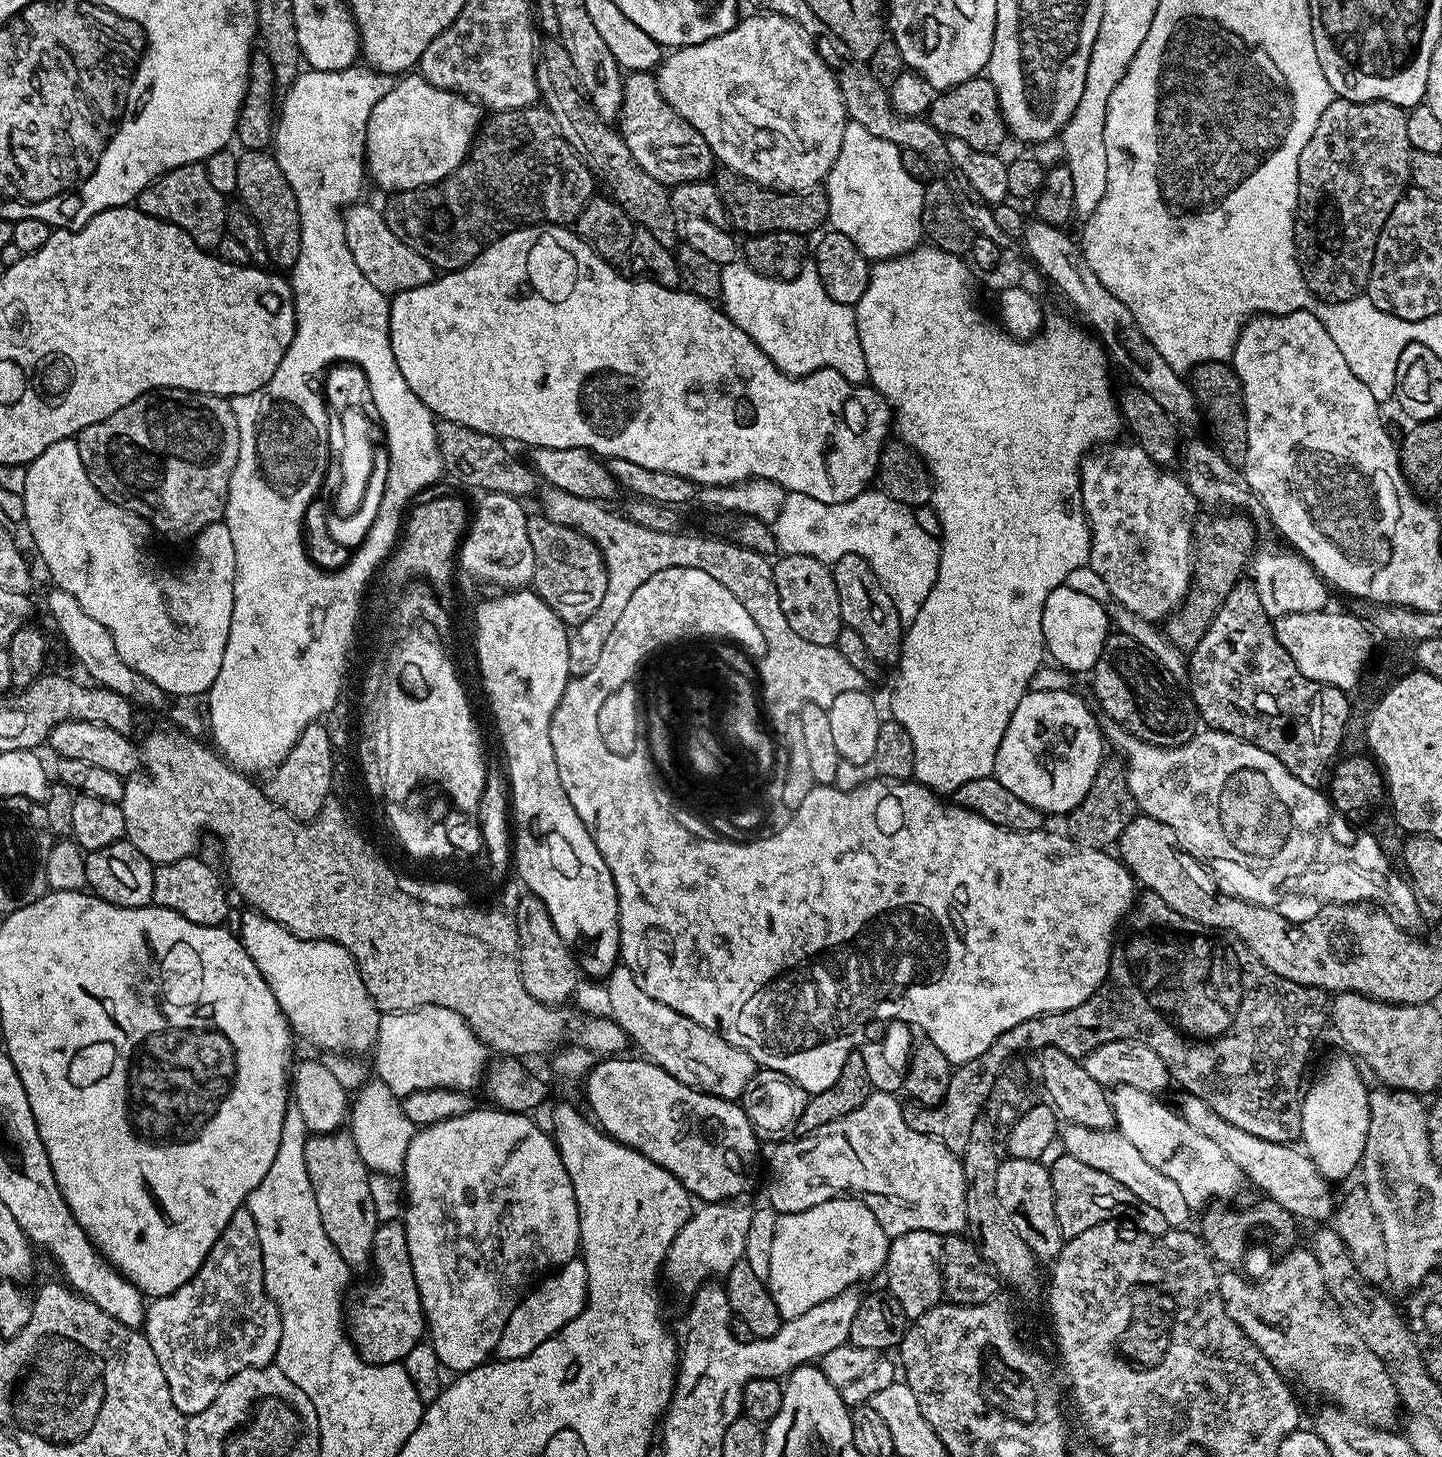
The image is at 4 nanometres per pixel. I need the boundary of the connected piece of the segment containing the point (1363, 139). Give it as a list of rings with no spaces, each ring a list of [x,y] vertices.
[[[1333,98],[1330,106],[1326,106],[1326,110],[1322,110],[1322,118],[1318,118],[1318,126],[1314,130],[1310,142],[1306,142],[1306,146],[1302,146],[1302,154],[1298,158],[1296,255],[1300,261],[1300,269],[1304,275],[1304,281],[1306,281],[1314,296],[1323,298],[1328,302],[1335,302],[1338,300],[1349,300],[1351,296],[1359,296],[1367,289],[1370,270],[1374,262],[1374,250],[1378,242],[1378,234],[1382,230],[1382,226],[1386,226],[1386,218],[1390,218],[1390,210],[1394,210],[1394,206],[1404,197],[1405,191],[1410,184],[1408,175],[1410,174],[1410,158],[1413,150],[1410,146],[1410,137],[1406,135],[1407,117],[1408,114],[1405,109],[1385,100],[1354,102],[1353,100]]]

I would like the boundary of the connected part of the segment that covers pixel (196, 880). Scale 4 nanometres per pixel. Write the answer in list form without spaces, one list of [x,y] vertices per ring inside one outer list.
[[[193,854],[186,858],[178,858],[178,862],[155,865],[152,904],[158,908],[174,910],[176,917],[186,918],[186,922],[219,928],[228,916],[229,889],[222,876],[220,881],[219,874],[206,861],[199,860],[198,857],[199,855]]]

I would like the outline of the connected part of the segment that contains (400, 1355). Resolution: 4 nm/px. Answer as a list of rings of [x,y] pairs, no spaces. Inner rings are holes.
[[[399,1219],[388,1220],[379,1225],[374,1234],[374,1242],[372,1243],[372,1259],[370,1261],[371,1271],[376,1271],[376,1277],[365,1286],[360,1292],[360,1297],[356,1301],[349,1303],[346,1308],[346,1327],[348,1329],[349,1336],[352,1337],[352,1344],[356,1348],[356,1353],[364,1359],[368,1364],[398,1364],[407,1358],[410,1354],[410,1350],[414,1346],[423,1341],[426,1336],[426,1325],[424,1323],[424,1311],[422,1310],[422,1302],[420,1301],[420,1295],[418,1294],[418,1282],[414,1282],[414,1266],[410,1262],[410,1246],[406,1246],[406,1230],[403,1223]]]

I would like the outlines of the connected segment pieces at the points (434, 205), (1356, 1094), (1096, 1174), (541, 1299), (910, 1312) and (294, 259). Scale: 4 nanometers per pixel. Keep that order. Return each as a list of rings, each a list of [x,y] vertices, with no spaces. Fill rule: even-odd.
[[[515,108],[505,112],[493,111],[489,116],[492,117],[483,121],[468,156],[451,174],[434,184],[425,184],[423,188],[393,191],[388,205],[382,208],[390,230],[440,270],[464,267],[482,255],[495,240],[515,228],[527,228],[529,224],[571,225],[594,196],[592,171],[584,157],[566,142],[548,108]]]
[[[1343,1055],[1334,1057],[1325,1066],[1324,1073],[1312,1085],[1307,1085],[1300,1101],[1303,1151],[1329,1182],[1344,1180],[1359,1169],[1366,1150],[1366,1134],[1370,1130],[1370,1088],[1360,1077],[1357,1061],[1351,1055]]]
[[[1065,1154],[1050,1166],[1050,1171],[1054,1214],[1065,1240],[1072,1240],[1082,1234],[1082,1230],[1090,1230],[1090,1226],[1098,1226],[1113,1219],[1116,1213],[1112,1212],[1132,1212],[1131,1223],[1151,1236],[1161,1236],[1170,1230],[1165,1216],[1155,1206],[1137,1200],[1130,1190],[1126,1190],[1126,1186],[1122,1186],[1122,1182],[1110,1178],[1110,1174],[1102,1174],[1102,1170],[1094,1170],[1094,1166],[1086,1166],[1086,1162],[1078,1162],[1078,1158]]]
[[[577,1258],[566,1262],[551,1274],[545,1275],[531,1291],[520,1299],[518,1306],[514,1306],[514,1314],[510,1314],[510,1322],[506,1322],[502,1330],[502,1338],[498,1338],[498,1346],[494,1353],[495,1359],[526,1358],[526,1354],[538,1350],[538,1346],[542,1346],[546,1338],[558,1334],[558,1330],[562,1330],[566,1322],[578,1318],[587,1300],[588,1275],[583,1259]]]
[[[910,1230],[901,1236],[891,1237],[882,1276],[888,1279],[887,1292],[894,1298],[898,1298],[898,1306],[902,1306],[909,1321],[926,1314],[926,1310],[930,1310],[945,1299],[943,1245],[944,1236],[930,1230]]]
[[[244,150],[237,155],[237,168],[238,182],[235,195],[239,203],[256,219],[269,261],[277,269],[291,270],[298,262],[298,254],[302,250],[302,230],[296,195],[290,182],[286,182],[286,174],[282,174],[282,166],[278,166],[271,151]]]

